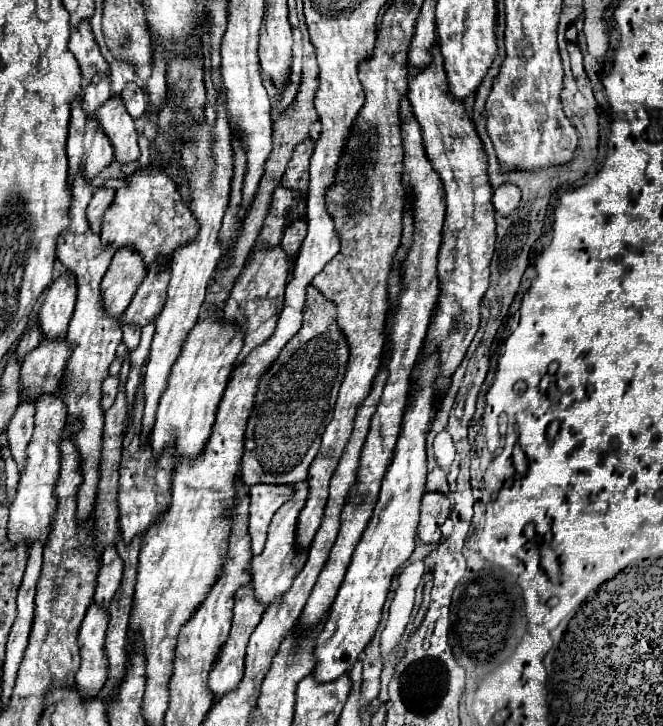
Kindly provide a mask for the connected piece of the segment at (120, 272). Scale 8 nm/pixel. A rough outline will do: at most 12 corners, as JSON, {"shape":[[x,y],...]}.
{"shape":[[118,249],[100,283],[106,317],[130,305],[146,267],[134,249]]}

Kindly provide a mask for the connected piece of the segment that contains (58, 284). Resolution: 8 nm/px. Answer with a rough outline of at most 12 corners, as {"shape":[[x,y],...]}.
{"shape":[[74,275],[48,289],[38,327],[48,341],[66,337],[74,311]]}

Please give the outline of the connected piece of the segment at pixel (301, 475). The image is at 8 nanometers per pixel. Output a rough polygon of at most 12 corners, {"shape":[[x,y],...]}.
{"shape":[[306,289],[302,329],[260,377],[242,481],[298,483],[348,343]]}

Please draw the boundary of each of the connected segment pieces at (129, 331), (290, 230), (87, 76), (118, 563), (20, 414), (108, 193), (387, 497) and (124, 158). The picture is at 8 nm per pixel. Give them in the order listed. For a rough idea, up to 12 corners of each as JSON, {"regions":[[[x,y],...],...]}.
{"regions":[[[122,325],[126,347],[134,351],[140,343],[140,329]],[[304,217],[284,227],[280,247],[296,259],[304,237]],[[88,21],[70,35],[68,49],[80,63],[88,83],[94,75],[108,75]],[[114,547],[100,559],[94,603],[110,607],[122,581],[122,559]],[[22,401],[8,425],[18,469],[34,431],[34,405]],[[106,187],[94,191],[88,203],[88,223],[100,233],[104,213],[116,191]],[[438,357],[410,373],[394,457],[318,633],[312,677],[370,643],[414,551]],[[120,99],[94,113],[118,163],[140,157],[134,119]]]}

